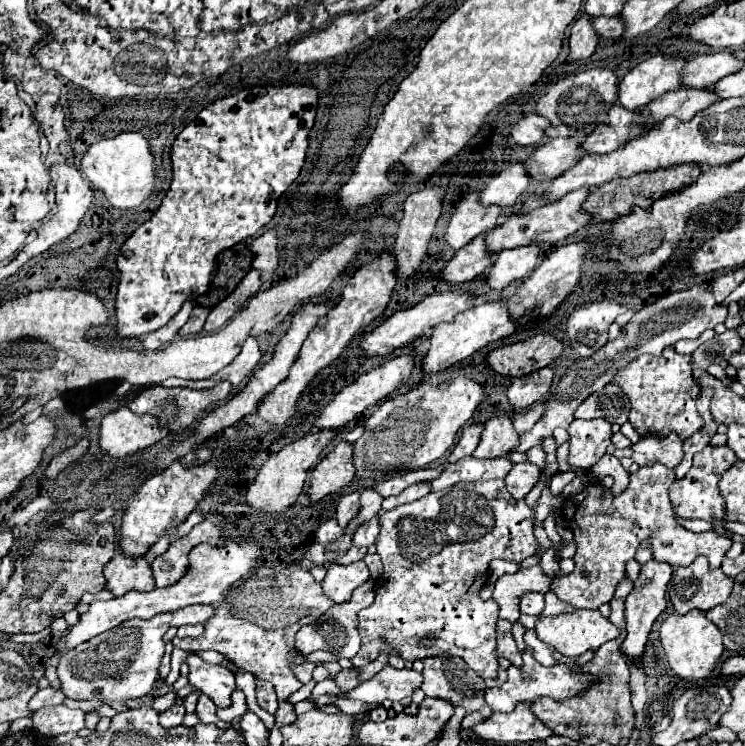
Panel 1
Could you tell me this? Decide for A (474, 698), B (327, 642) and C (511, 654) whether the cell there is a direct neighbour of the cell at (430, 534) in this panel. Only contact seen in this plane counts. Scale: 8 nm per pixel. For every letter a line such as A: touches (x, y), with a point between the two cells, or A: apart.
A: touches (462, 661)
B: touches (357, 621)
C: touches (495, 640)

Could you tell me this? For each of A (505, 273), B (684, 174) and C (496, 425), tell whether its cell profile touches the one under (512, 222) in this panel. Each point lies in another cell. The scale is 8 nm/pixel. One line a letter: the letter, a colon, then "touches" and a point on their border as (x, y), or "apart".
A: touches (516, 248)
B: touches (584, 210)
C: apart

